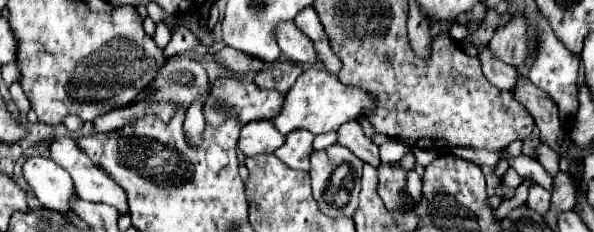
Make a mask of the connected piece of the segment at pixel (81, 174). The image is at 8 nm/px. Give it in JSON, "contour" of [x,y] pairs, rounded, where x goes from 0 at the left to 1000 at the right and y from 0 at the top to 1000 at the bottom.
{"contour":[[[96,591],[82,616],[82,677],[103,711],[126,789],[126,832],[136,858],[160,866],[160,875],[184,875],[197,892],[207,927],[217,909],[210,823],[177,746],[133,651],[126,591]]]}

